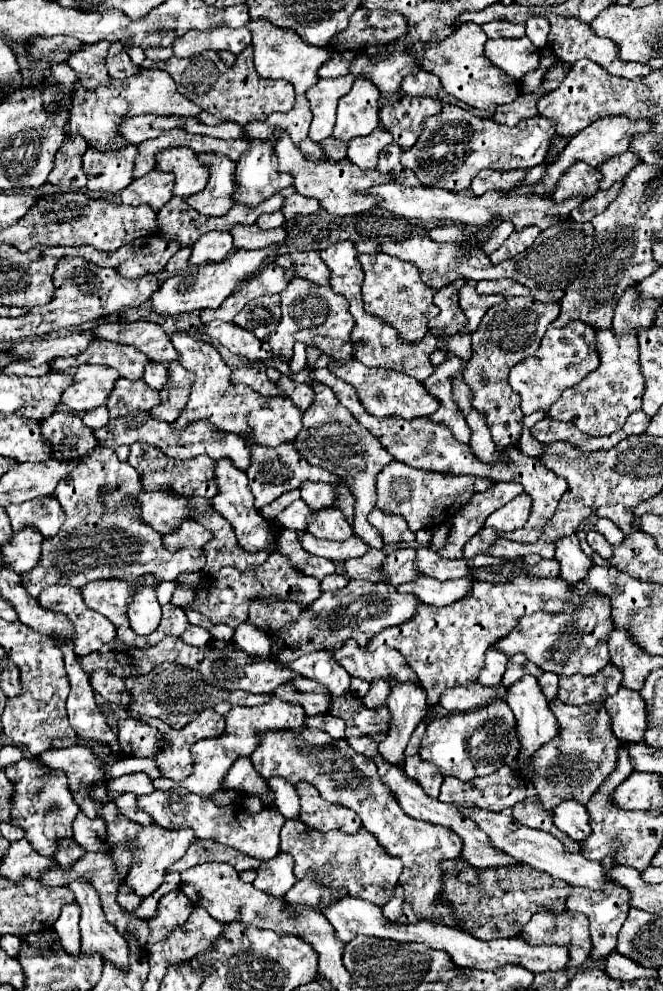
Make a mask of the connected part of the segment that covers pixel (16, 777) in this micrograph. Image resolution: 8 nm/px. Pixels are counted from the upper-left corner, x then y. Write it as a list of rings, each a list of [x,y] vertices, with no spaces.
[[[29,757],[5,767],[7,779],[13,783],[13,803],[11,803],[11,823],[19,825],[25,831],[25,839],[45,857],[57,853],[57,843],[61,839],[73,837],[71,823],[79,813],[77,803],[73,801],[67,789],[67,777],[61,771],[49,771],[41,767],[39,759]]]

